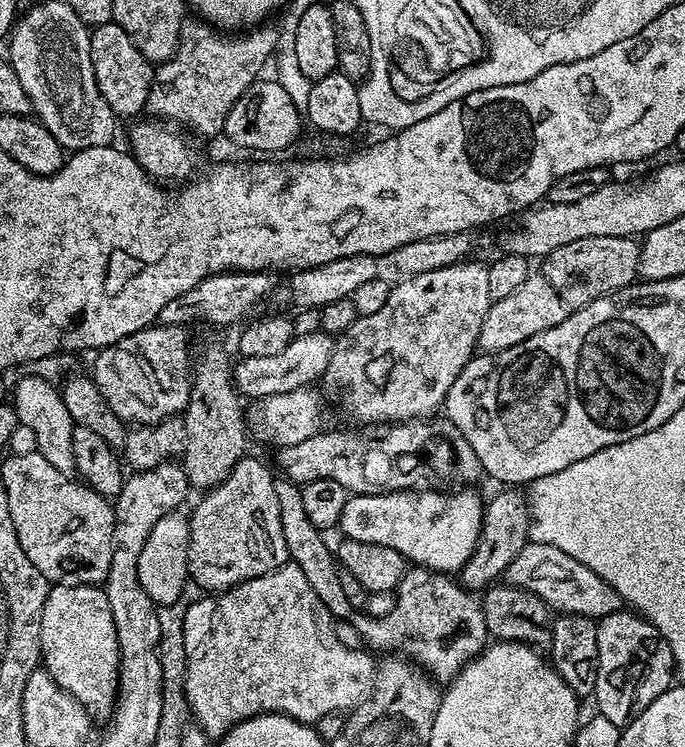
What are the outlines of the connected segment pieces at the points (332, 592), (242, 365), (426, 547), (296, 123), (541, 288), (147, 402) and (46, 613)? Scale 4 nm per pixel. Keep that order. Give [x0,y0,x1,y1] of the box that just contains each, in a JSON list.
[[275,476,357,622],[232,331,333,402],[339,487,485,574],[223,78,306,154],[479,274,570,354],[90,323,194,426],[40,584,120,722]]

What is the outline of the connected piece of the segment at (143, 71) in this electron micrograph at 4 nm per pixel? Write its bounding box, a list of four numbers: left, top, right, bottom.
[88,22,153,118]

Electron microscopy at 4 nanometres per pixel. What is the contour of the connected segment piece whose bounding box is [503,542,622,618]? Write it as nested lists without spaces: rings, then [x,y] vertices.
[[[530,542],[524,547],[522,554],[518,554],[514,562],[510,562],[503,579],[516,588],[533,592],[535,596],[542,598],[549,609],[560,614],[569,612],[599,618],[621,611],[622,608],[620,595],[616,593],[614,586],[594,574],[594,570],[590,570],[590,566],[583,564],[579,558],[558,550],[558,546]]]

